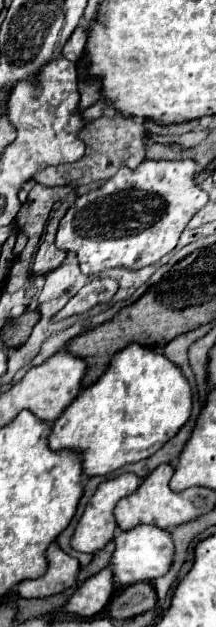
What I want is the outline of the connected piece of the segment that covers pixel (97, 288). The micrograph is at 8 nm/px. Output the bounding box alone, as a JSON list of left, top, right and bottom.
[57,278,117,320]

